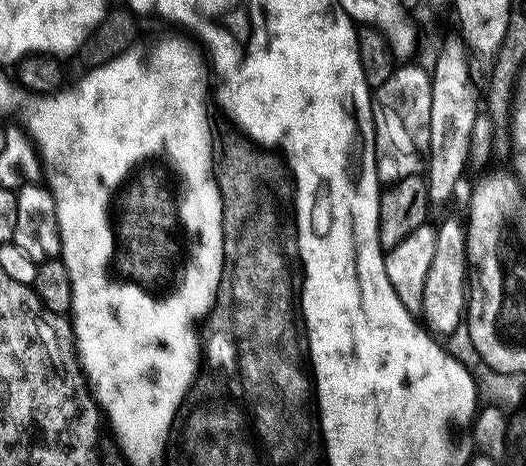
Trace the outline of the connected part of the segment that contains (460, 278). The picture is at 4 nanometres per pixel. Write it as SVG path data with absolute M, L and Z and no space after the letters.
M447 217L438 222L435 234L437 245L433 247L429 275L425 275L425 299L421 321L432 334L446 335L464 324L465 310L469 300L469 262L467 259L467 230L462 220Z

